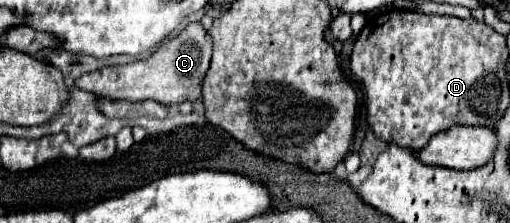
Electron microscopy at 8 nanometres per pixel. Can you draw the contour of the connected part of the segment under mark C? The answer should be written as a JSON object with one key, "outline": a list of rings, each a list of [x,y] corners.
{"outline":[[[188,24],[180,36],[168,40],[146,60],[136,60],[124,66],[104,66],[102,70],[80,76],[78,86],[98,98],[110,100],[156,100],[160,104],[196,102],[202,96],[202,80],[210,68],[210,36],[200,24]]]}

